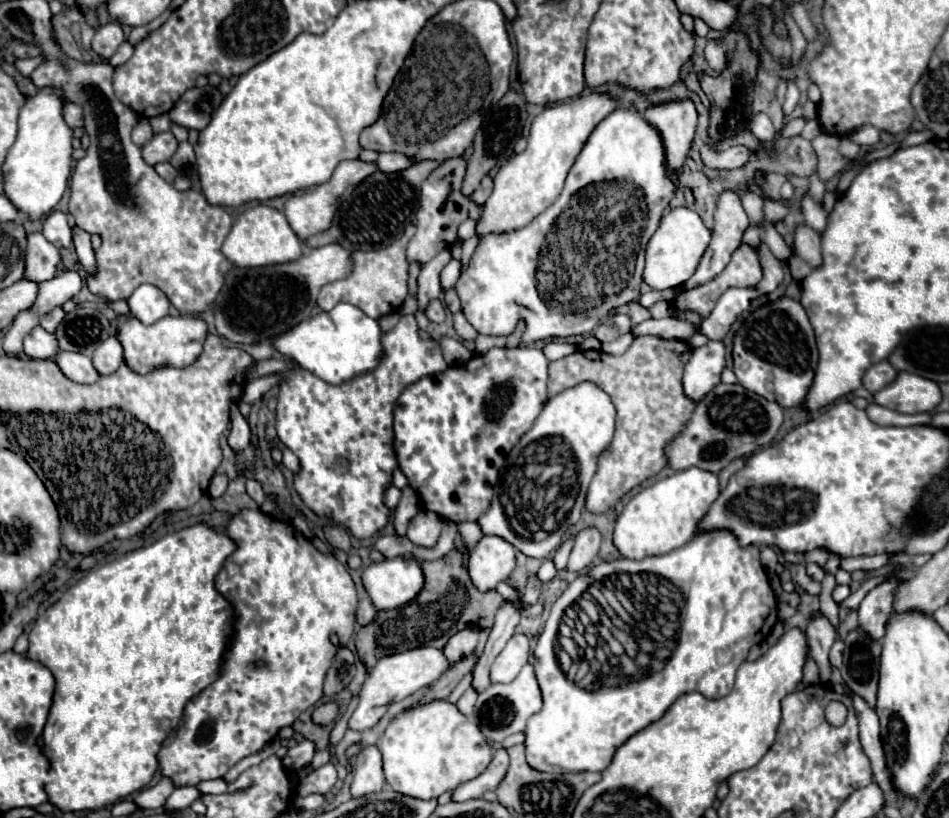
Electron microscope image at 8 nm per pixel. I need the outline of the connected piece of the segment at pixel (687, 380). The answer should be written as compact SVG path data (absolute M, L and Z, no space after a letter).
M710 340L708 344L694 348L688 364L684 366L684 396L692 402L700 402L708 390L720 382L720 372L724 370L724 344Z

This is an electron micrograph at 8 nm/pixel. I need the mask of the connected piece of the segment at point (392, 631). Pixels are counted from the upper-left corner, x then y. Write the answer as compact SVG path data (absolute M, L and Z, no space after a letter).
M456 550L442 556L440 560L422 562L420 566L424 572L424 588L420 594L404 606L378 612L372 624L356 632L356 652L368 670L372 670L380 658L398 654L400 650L410 650L416 646L444 648L448 638L466 626L490 628L496 610L504 604L504 598L498 592L492 590L484 594L474 588L468 572L462 566L462 554Z

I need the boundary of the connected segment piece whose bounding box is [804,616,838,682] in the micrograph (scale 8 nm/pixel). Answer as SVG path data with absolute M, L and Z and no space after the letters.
M812 616L808 620L808 626L804 630L804 636L806 636L806 644L808 644L810 656L820 666L820 680L822 682L828 682L828 678L830 678L828 652L830 652L830 646L834 644L834 640L838 638L836 630L828 622L828 618L824 618L824 616Z

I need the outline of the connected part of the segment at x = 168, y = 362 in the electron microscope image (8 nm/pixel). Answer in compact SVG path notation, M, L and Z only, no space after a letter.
M164 316L152 326L144 326L140 320L128 318L124 326L118 330L116 338L120 338L120 344L124 348L126 366L136 374L148 374L162 366L172 366L172 368L190 366L200 356L206 334L208 334L208 326L200 318Z

